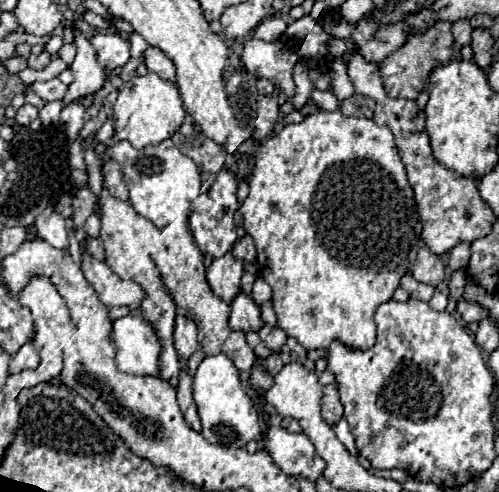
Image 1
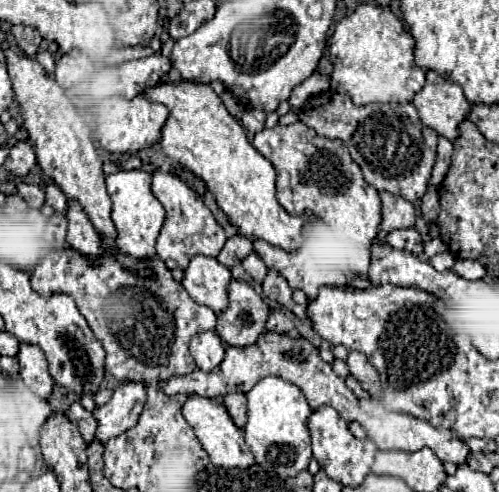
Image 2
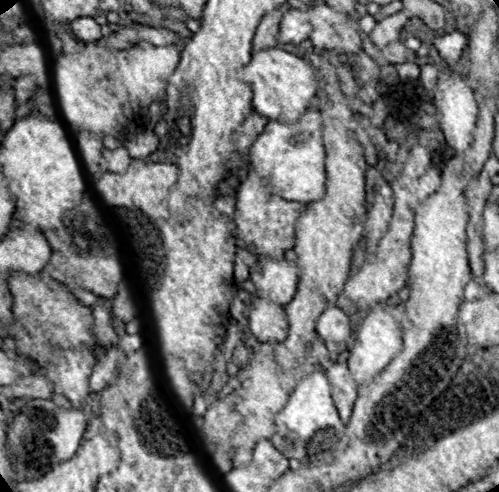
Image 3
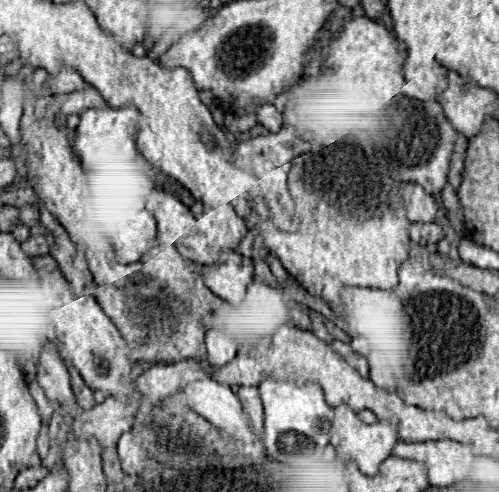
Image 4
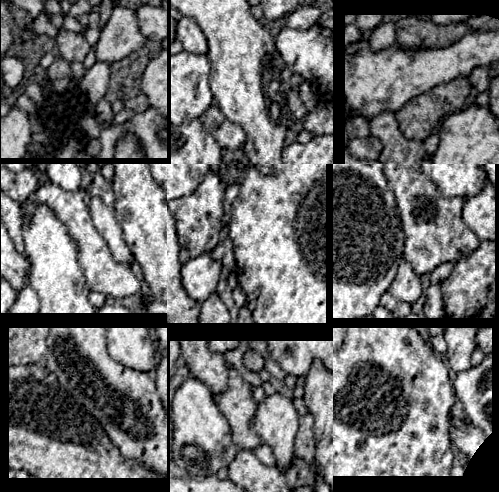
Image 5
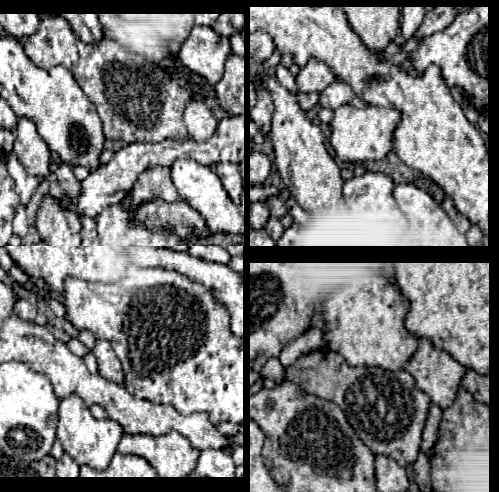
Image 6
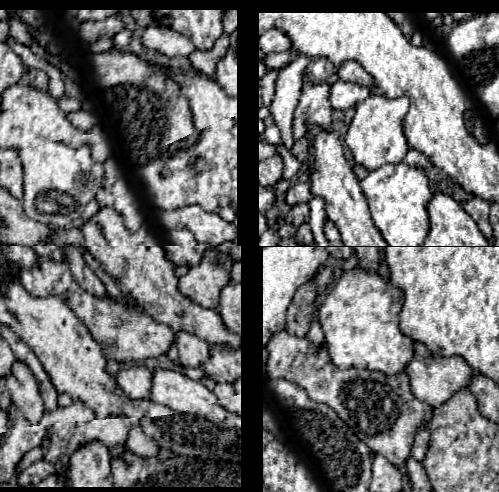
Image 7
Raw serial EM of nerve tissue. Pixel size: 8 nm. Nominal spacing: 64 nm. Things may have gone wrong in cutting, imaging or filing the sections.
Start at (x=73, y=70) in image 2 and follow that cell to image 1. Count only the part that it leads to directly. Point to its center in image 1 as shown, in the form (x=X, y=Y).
(x=157, y=63)

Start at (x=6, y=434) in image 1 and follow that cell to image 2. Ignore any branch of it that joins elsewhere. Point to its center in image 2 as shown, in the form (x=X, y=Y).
(x=63, y=451)

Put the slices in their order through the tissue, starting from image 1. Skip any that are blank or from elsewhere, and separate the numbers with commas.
1, 5, 3, 7, 4, 6, 2

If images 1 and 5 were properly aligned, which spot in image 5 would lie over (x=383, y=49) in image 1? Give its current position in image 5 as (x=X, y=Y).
(x=401, y=90)

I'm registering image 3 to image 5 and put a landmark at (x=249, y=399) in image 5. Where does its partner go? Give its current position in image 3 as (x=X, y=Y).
(x=251, y=394)

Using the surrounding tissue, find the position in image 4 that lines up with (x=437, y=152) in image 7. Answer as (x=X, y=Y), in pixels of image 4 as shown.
(x=166, y=157)

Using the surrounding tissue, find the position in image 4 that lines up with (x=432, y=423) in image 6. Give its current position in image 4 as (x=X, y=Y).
(x=457, y=150)

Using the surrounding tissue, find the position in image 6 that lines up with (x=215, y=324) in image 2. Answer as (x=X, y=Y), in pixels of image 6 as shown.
(x=209, y=92)

